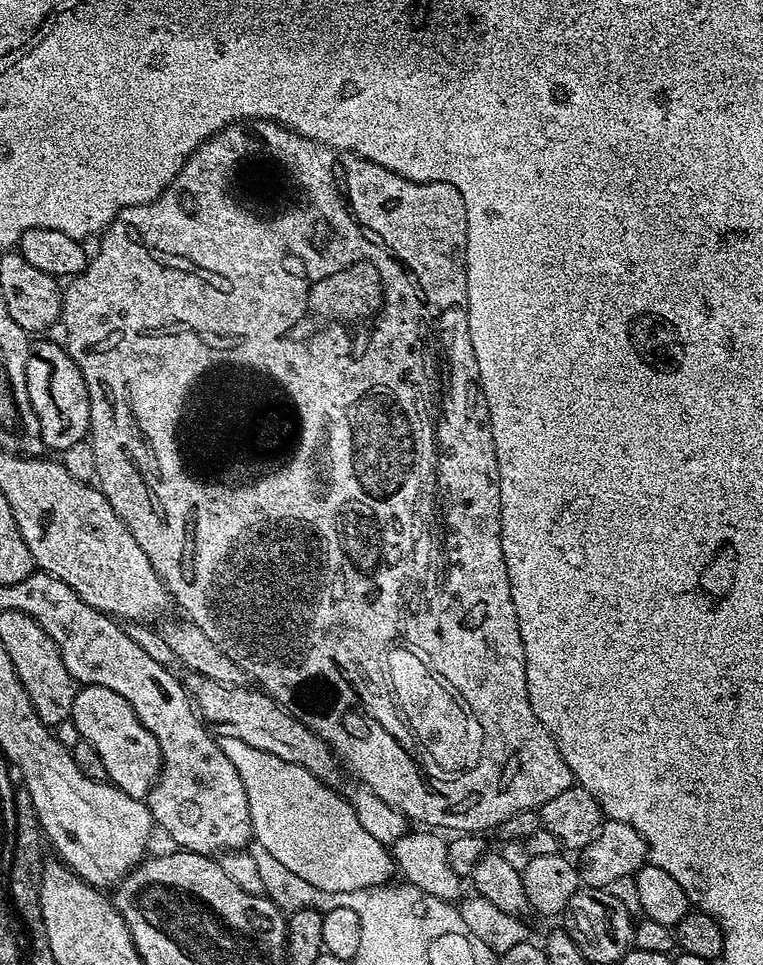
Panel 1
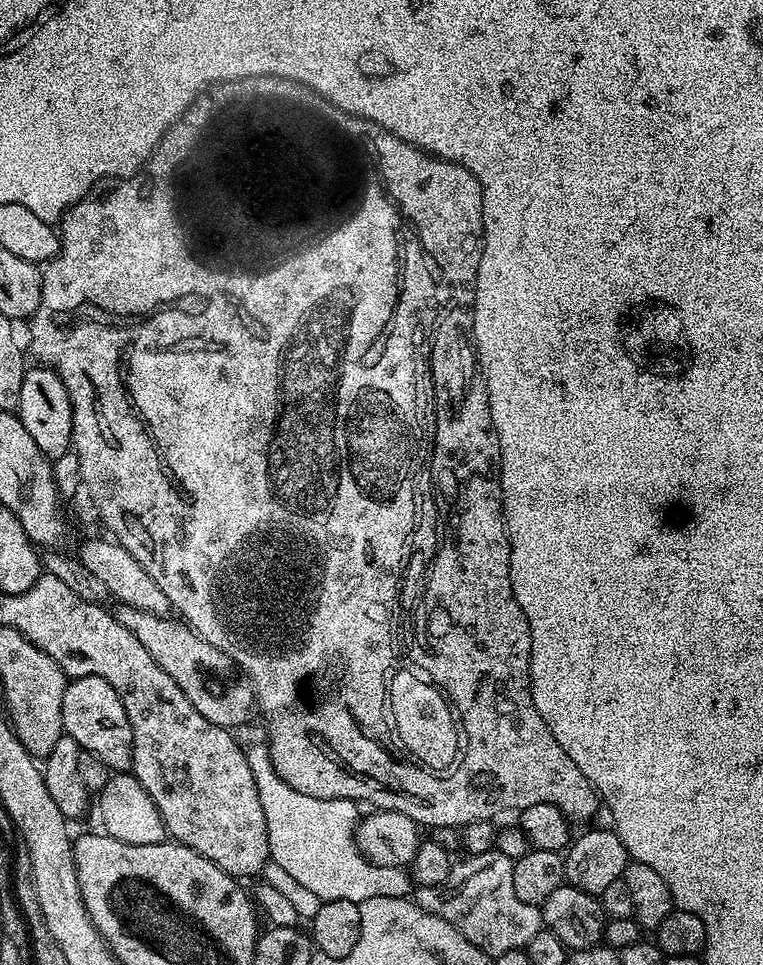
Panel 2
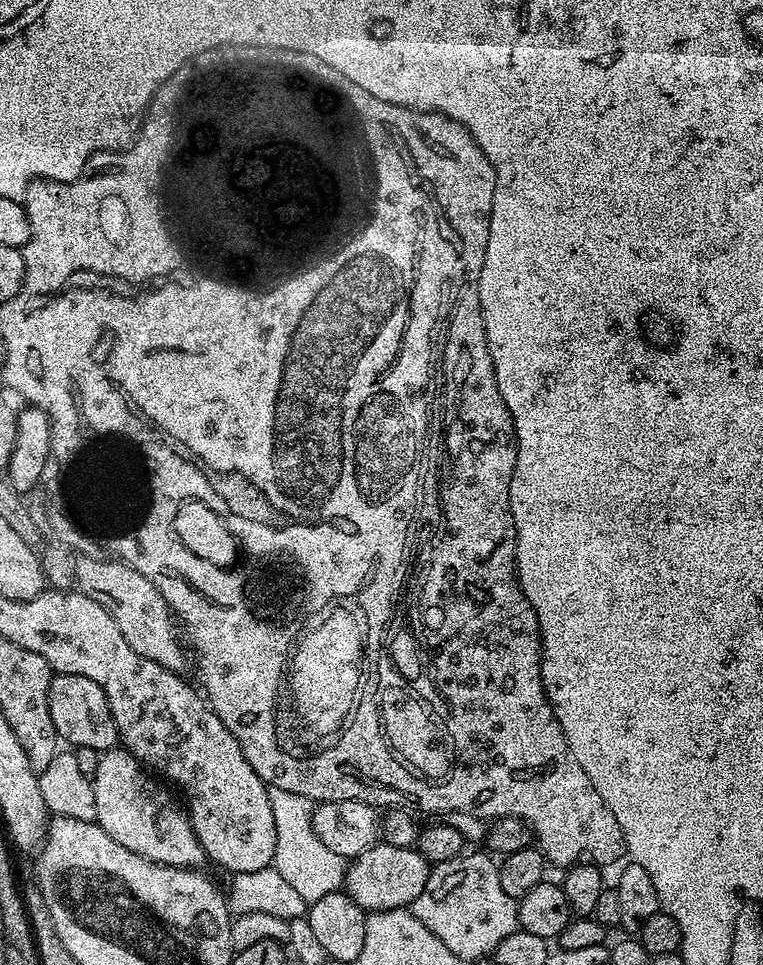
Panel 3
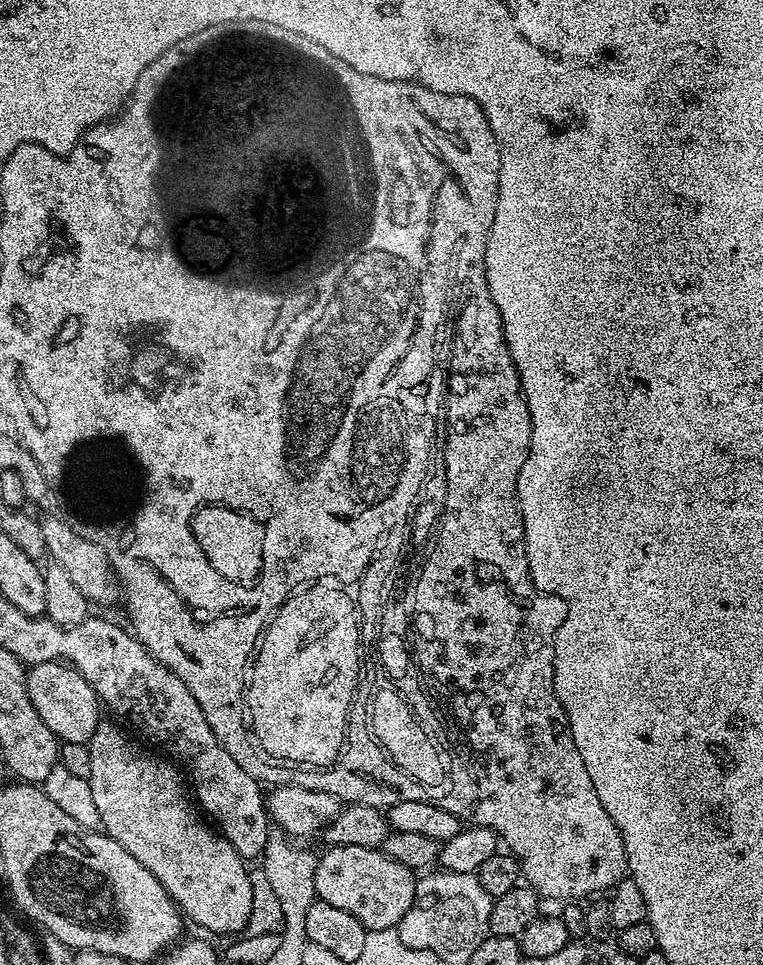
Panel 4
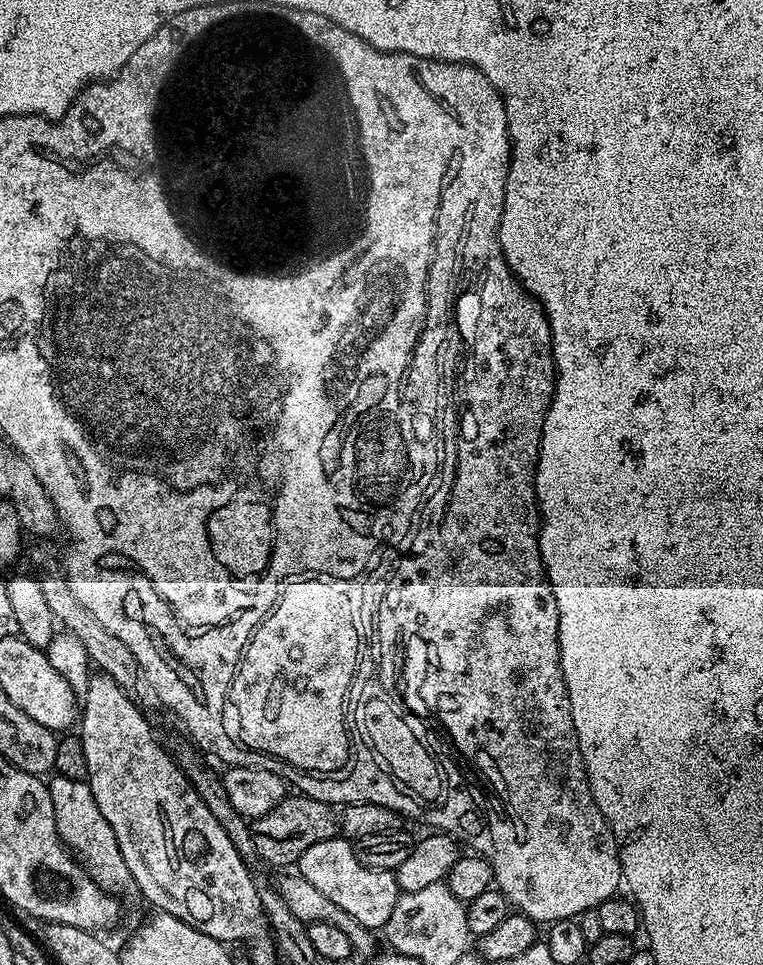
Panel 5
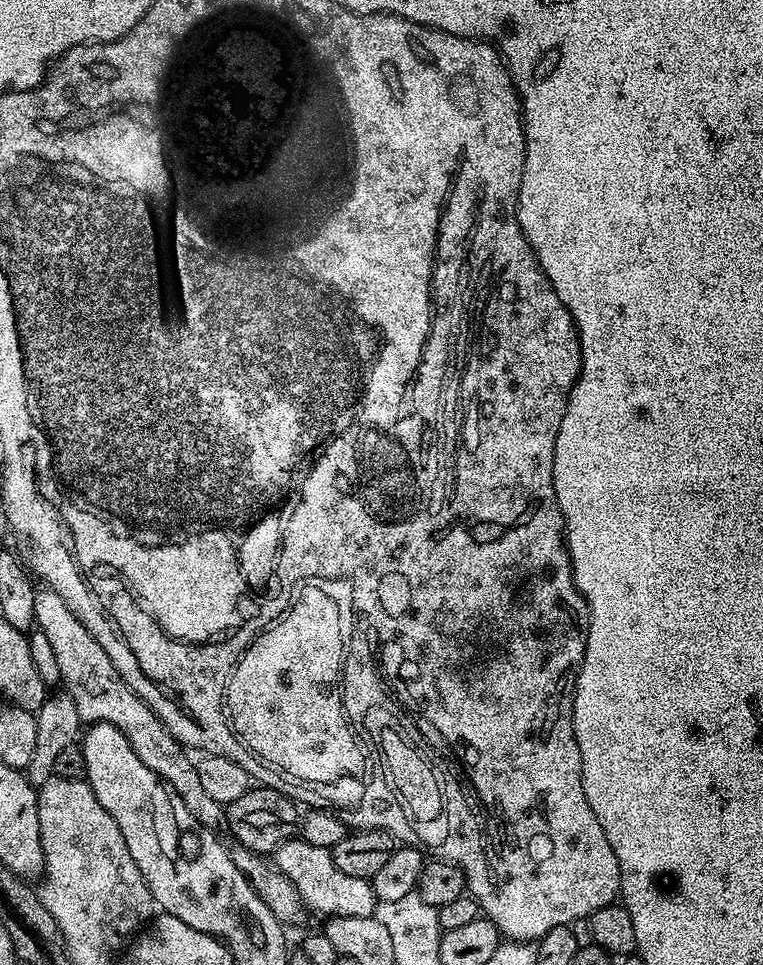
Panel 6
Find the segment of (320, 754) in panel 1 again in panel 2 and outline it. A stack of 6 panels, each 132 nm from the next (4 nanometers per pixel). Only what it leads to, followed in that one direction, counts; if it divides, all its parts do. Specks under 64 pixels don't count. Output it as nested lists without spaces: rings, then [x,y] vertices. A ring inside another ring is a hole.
[[[120,606],[114,615],[142,646],[146,646],[150,658],[178,682],[178,690],[186,694],[190,706],[210,722],[229,730],[236,730],[252,716],[252,708],[257,707],[256,692],[252,682],[241,672],[240,667],[222,650],[210,646],[201,633],[193,630],[187,623],[175,624],[168,616],[143,612],[137,608]]]

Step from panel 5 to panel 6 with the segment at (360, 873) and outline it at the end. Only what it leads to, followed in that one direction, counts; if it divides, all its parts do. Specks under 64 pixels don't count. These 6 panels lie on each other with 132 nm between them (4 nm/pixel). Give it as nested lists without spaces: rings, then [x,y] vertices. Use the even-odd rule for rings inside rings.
[[[303,838],[287,840],[279,844],[274,853],[274,867],[296,888],[296,894],[305,909],[317,912],[320,918],[329,916],[349,916],[366,918],[373,915],[378,903],[371,883],[351,874],[342,874],[334,866],[334,858],[329,849],[322,846],[310,846]]]

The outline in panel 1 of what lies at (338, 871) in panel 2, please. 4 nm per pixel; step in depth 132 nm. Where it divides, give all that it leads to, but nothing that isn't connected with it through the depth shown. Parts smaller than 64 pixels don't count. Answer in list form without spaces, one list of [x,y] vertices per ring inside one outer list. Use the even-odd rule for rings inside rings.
[[[222,736],[219,742],[222,754],[230,758],[234,770],[238,770],[238,778],[242,778],[242,786],[246,786],[246,802],[250,802],[250,822],[255,843],[266,846],[266,850],[270,850],[270,854],[274,854],[282,866],[298,874],[305,882],[318,886],[318,890],[331,892],[366,890],[393,879],[391,851],[362,826],[355,808],[343,795],[336,793],[335,787],[323,784],[310,770],[282,762],[282,758],[274,758],[274,754],[254,750],[254,746],[246,746],[246,742],[238,738]]]

